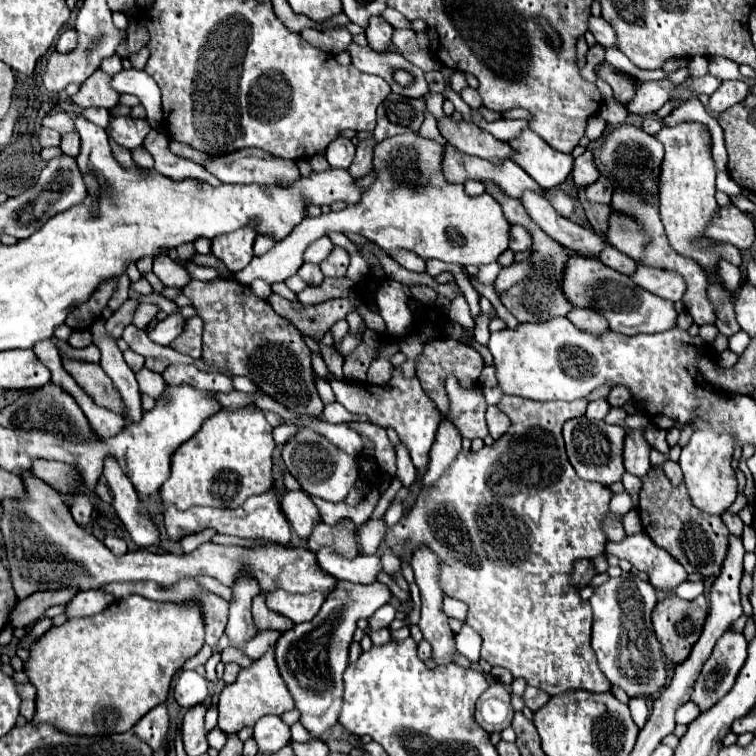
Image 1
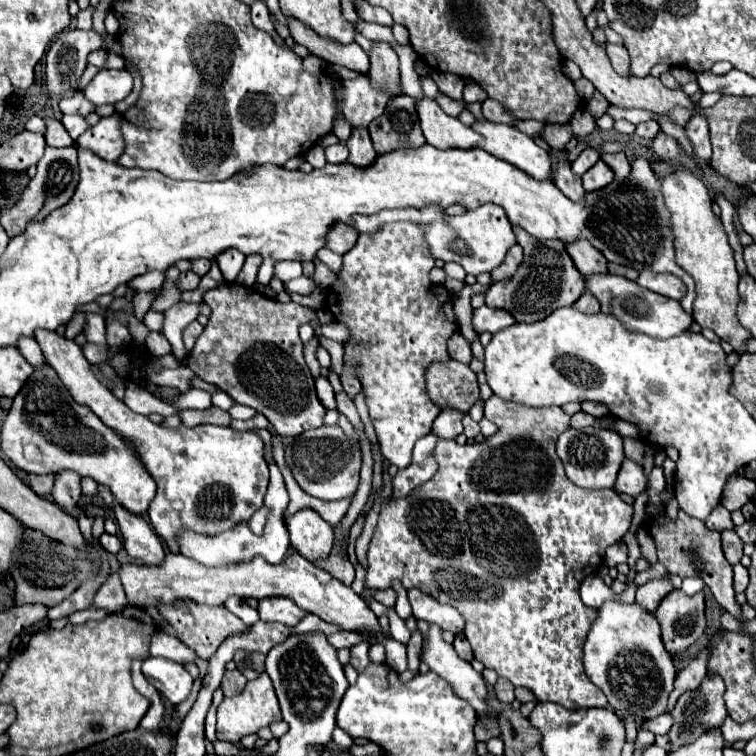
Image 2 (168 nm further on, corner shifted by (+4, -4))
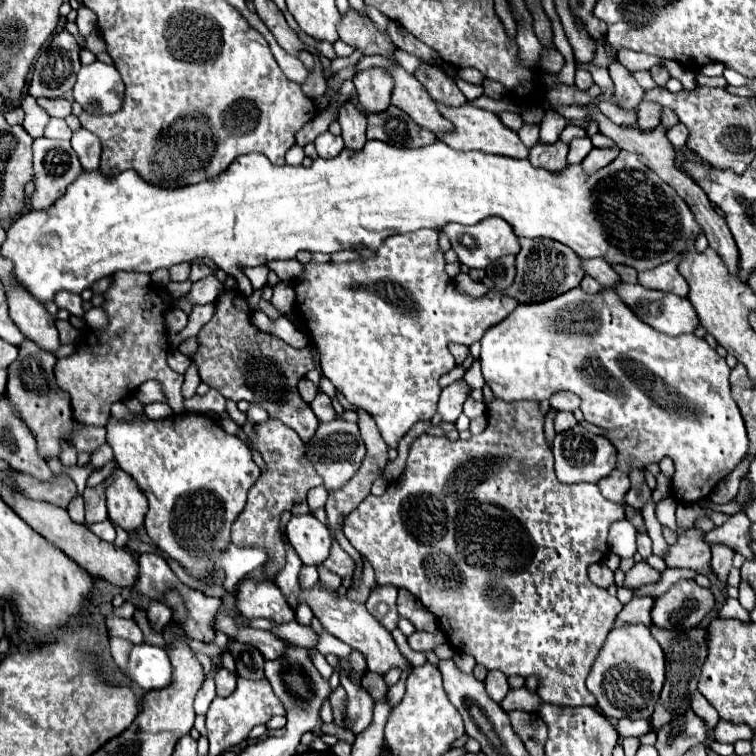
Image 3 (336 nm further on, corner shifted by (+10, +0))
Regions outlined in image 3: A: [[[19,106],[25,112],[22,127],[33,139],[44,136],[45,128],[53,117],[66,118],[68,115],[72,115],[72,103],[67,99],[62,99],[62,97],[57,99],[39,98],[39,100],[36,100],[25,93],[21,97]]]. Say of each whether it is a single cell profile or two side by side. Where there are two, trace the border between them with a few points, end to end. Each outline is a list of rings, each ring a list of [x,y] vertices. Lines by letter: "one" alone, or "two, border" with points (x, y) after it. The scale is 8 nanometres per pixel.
A: two, border (37, 100), (36, 102), (52, 117)

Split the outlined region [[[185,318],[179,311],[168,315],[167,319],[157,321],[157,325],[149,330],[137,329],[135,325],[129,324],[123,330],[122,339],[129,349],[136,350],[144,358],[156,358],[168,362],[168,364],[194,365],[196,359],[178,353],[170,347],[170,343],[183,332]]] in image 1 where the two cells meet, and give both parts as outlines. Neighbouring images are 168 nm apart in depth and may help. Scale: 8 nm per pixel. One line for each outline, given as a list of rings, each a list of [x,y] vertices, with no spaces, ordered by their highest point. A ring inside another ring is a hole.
[[[176,311],[168,315],[167,319],[157,321],[157,325],[151,331],[147,330],[148,337],[155,344],[170,346],[170,343],[177,338],[180,332],[183,332],[185,320],[179,311]]]
[[[129,324],[123,330],[122,339],[129,346],[129,349],[136,350],[144,358],[156,358],[168,362],[168,364],[194,365],[196,359],[178,353],[170,346],[161,346],[153,343],[148,337],[147,330],[137,329],[135,325]]]

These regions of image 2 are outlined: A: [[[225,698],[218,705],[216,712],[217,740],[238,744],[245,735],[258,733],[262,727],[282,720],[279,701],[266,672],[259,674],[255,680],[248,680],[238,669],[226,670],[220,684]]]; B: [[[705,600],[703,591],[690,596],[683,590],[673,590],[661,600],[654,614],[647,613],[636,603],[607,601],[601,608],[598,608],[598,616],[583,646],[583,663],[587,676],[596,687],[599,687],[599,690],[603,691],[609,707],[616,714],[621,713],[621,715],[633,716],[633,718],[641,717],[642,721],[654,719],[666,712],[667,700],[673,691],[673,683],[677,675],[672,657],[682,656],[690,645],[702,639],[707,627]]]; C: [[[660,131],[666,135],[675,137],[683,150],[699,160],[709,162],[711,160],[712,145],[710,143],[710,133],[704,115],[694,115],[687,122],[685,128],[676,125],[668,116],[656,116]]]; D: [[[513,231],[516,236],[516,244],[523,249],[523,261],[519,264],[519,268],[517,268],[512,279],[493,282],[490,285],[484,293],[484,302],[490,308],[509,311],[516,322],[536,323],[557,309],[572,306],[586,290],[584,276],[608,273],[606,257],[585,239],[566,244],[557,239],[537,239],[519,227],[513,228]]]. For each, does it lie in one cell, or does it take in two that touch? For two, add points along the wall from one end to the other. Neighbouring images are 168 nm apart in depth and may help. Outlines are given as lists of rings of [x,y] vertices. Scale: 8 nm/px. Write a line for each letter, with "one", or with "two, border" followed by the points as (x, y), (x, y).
A: two, border (248, 680), (237, 694), (225, 698)
B: two, border (654, 614), (653, 616), (659, 626), (663, 646), (672, 656)
C: two, border (684, 128), (684, 134), (692, 146), (694, 156)
D: two, border (566, 244), (566, 253), (574, 266), (584, 275)

